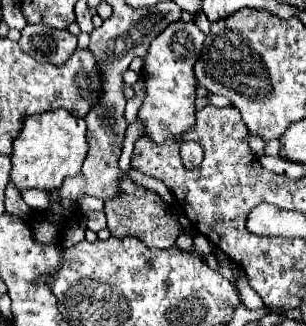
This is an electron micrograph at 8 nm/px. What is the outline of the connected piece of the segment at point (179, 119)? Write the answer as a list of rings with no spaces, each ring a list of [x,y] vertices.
[[[169,24],[149,46],[143,56],[143,82],[145,98],[137,112],[137,120],[143,124],[143,136],[149,136],[155,144],[179,140],[189,128],[195,126],[195,100],[197,78],[193,72],[195,62],[201,56],[205,34],[197,24]]]

